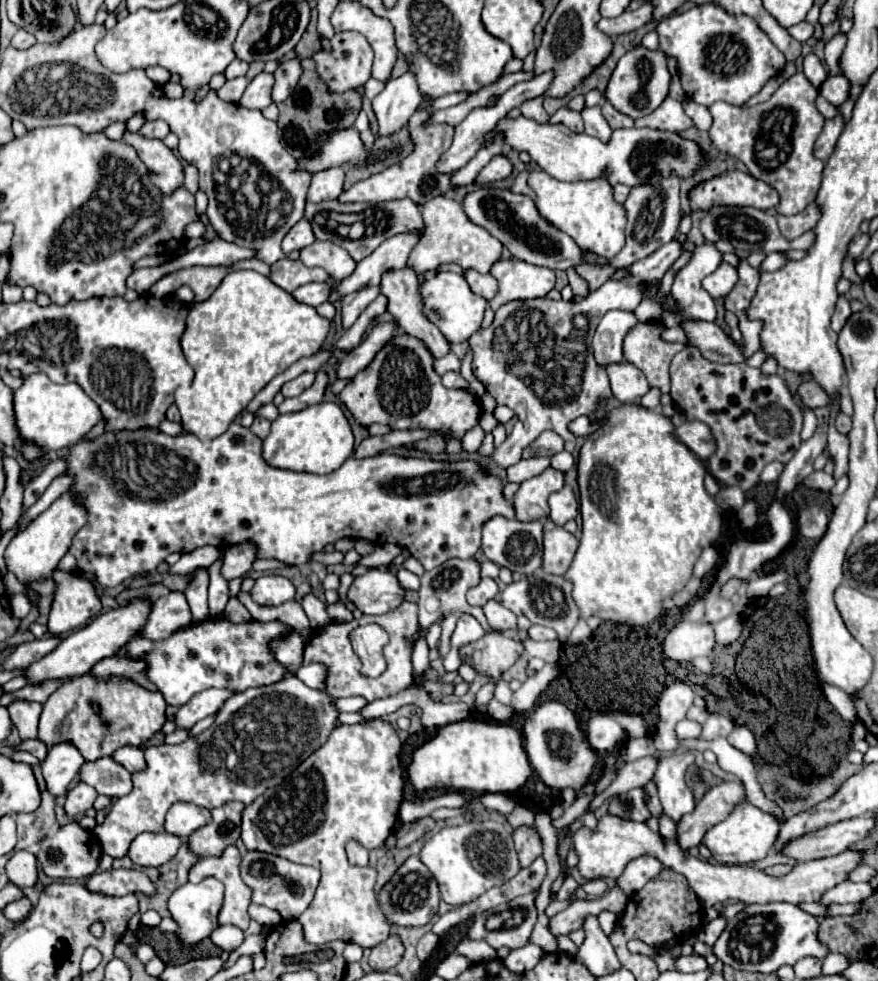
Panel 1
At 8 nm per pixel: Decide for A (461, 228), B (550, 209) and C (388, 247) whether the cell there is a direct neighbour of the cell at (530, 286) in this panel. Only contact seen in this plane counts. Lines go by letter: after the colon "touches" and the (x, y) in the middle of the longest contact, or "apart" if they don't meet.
A: touches (493, 263)
B: apart
C: apart

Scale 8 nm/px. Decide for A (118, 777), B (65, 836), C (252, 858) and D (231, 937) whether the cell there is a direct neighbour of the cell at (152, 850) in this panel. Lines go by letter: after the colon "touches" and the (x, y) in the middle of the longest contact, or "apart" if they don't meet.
A: apart
B: apart
C: apart
D: apart

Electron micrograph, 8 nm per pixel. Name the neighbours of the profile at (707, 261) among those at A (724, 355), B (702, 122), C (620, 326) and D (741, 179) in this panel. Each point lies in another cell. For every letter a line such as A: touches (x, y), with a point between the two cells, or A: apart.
A: touches (694, 319)
B: apart
C: apart
D: apart

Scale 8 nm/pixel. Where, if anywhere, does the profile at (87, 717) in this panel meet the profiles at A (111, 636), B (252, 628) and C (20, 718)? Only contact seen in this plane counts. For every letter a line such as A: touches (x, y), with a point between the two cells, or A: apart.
A: touches (76, 676)
B: touches (162, 695)
C: touches (38, 720)

